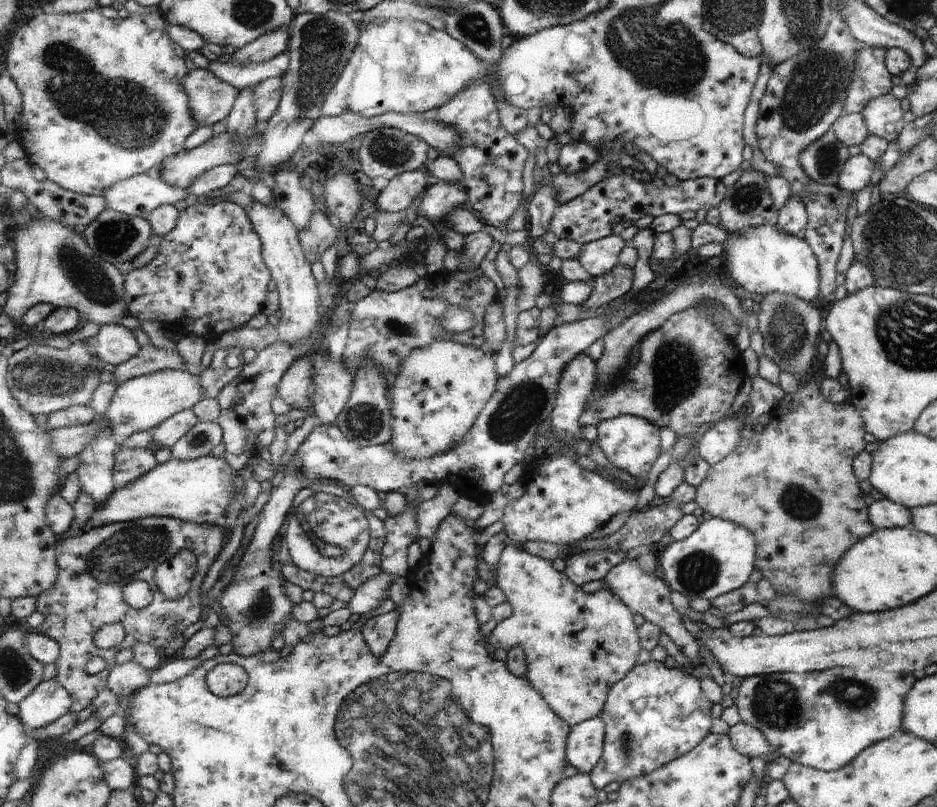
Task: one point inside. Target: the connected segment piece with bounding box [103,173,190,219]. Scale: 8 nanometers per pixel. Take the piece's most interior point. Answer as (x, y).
(140, 196)

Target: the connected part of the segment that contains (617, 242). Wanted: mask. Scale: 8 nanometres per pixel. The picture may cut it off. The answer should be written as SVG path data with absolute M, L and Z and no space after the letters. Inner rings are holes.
M613 234L583 245L578 262L591 276L597 278L619 265L619 256L627 246L629 242L625 242L623 236Z

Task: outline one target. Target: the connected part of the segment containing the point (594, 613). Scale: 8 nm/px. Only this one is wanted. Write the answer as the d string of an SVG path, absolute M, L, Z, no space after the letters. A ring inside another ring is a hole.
M510 540L503 547L496 585L507 596L514 614L501 622L488 640L494 648L501 647L507 652L521 648L525 652L529 683L545 698L553 712L573 727L600 716L608 703L611 688L636 668L642 647L637 624L633 622L635 614L611 592L605 580L594 594L585 594L585 590L570 580L565 571L555 570L553 562L533 556L521 546L520 541Z

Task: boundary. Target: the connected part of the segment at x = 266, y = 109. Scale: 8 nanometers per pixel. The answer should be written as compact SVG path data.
M269 78L255 88L255 116L259 123L267 123L279 109L283 95L282 78Z

